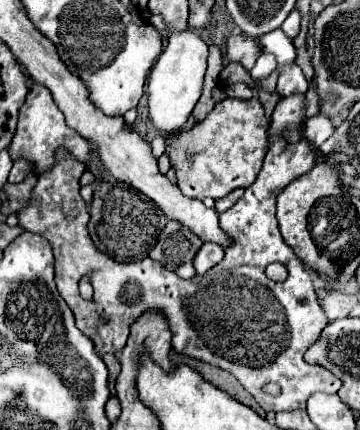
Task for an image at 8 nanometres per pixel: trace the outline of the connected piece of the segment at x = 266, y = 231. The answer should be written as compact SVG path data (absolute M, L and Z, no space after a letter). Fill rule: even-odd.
M290 95L290 97L280 99L280 103L274 109L272 125L268 131L270 149L268 149L268 155L264 159L264 165L262 165L256 181L246 189L246 193L238 199L238 203L232 209L228 209L226 213L220 215L220 227L232 239L232 245L224 247L224 259L216 267L212 267L206 275L192 277L192 279L180 279L176 273L164 269L160 263L156 263L150 257L136 261L136 263L118 263L94 247L94 243L88 235L88 229L86 229L88 219L90 219L88 205L80 197L80 185L78 185L78 179L86 171L86 165L76 161L74 157L68 157L68 153L64 149L58 155L58 163L44 175L38 175L38 183L32 191L30 203L18 213L18 219L20 219L18 225L24 231L42 235L52 245L52 251L56 257L58 293L72 309L76 327L94 341L96 351L100 355L120 351L128 339L130 325L146 311L158 311L166 317L166 321L170 325L172 349L176 353L192 357L192 359L200 359L208 365L214 365L214 367L220 367L220 369L232 373L264 411L278 413L278 411L304 409L308 397L316 391L338 393L338 389L342 387L338 377L334 377L322 365L310 365L304 361L304 353L320 337L320 331L326 327L328 319L316 299L312 273L302 265L302 261L284 243L284 239L280 239L280 231L278 231L278 223L276 223L276 197L280 195L280 191L284 191L286 185L290 185L294 179L308 173L314 167L314 159L316 159L316 149L306 139L304 125L300 125L300 123L304 123L304 95ZM276 261L286 267L292 267L292 269L288 269L288 279L284 283L274 283L274 281L266 279L266 273L264 273L266 265L276 263ZM82 277L88 277L90 285L94 287L92 301L84 301L78 293L78 281ZM126 287L128 287L128 301L122 299ZM100 315L108 317L108 323L102 323ZM266 383L278 383L280 395L272 397L272 395L262 393L262 385L266 385Z

